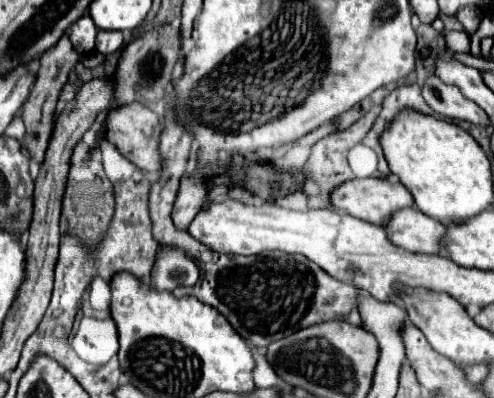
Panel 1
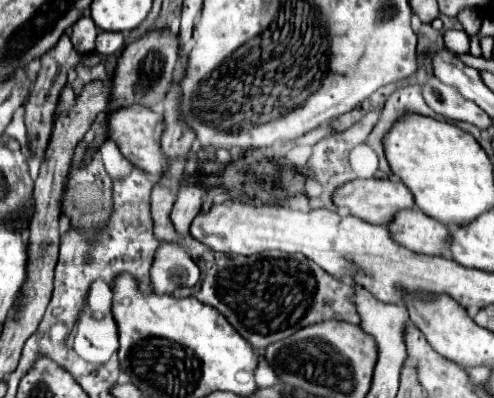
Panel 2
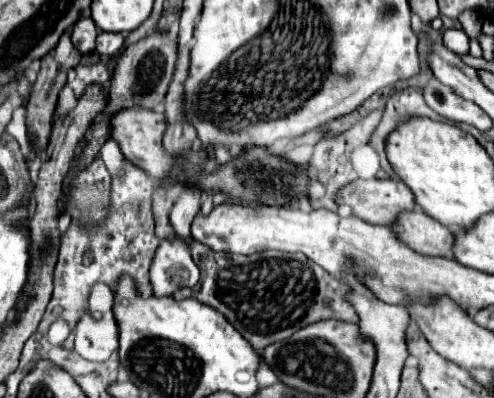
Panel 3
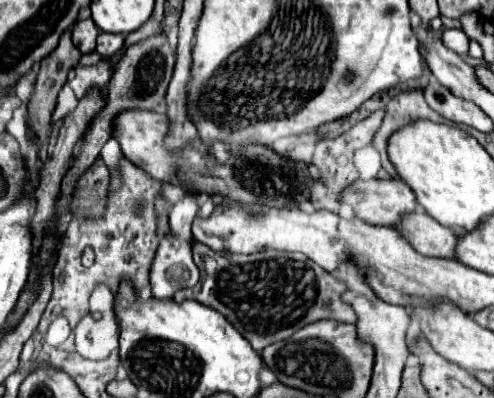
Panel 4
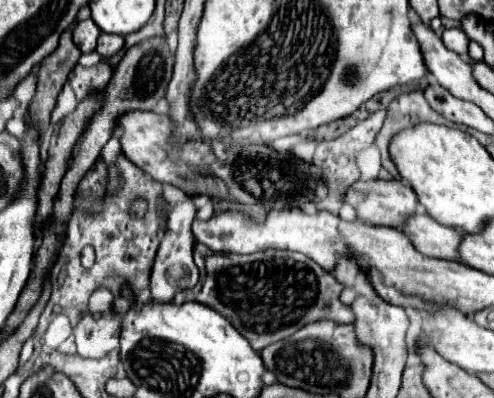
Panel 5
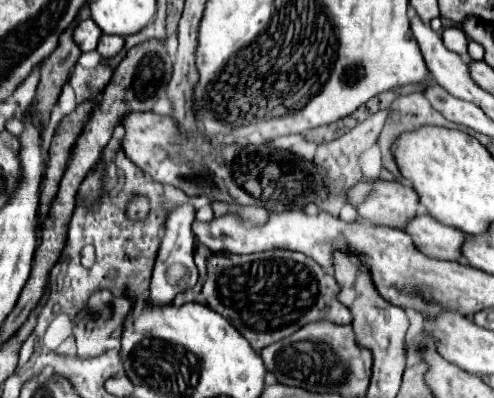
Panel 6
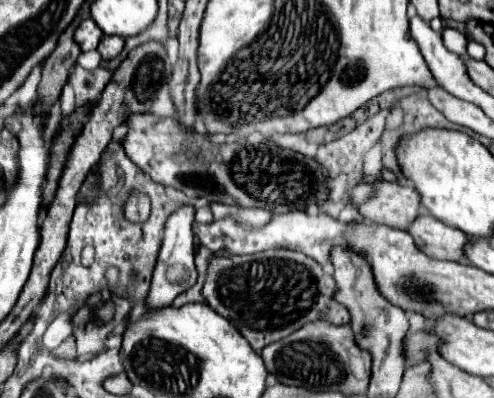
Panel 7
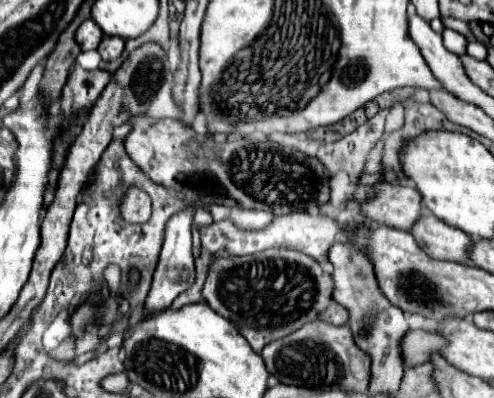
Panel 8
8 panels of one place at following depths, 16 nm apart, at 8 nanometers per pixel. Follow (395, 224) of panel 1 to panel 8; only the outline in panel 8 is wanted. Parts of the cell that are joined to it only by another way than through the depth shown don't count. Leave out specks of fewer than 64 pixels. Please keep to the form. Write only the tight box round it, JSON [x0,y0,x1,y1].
[410,214,474,264]

